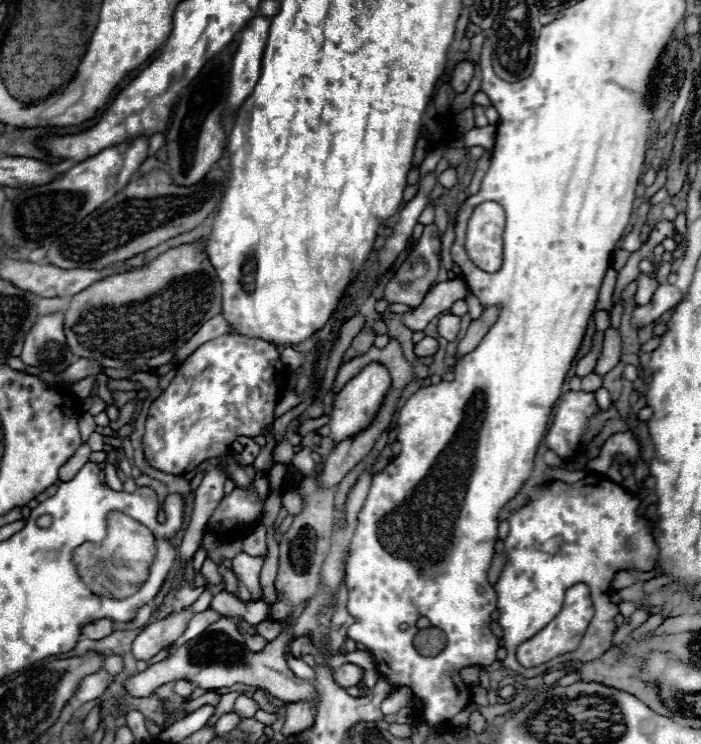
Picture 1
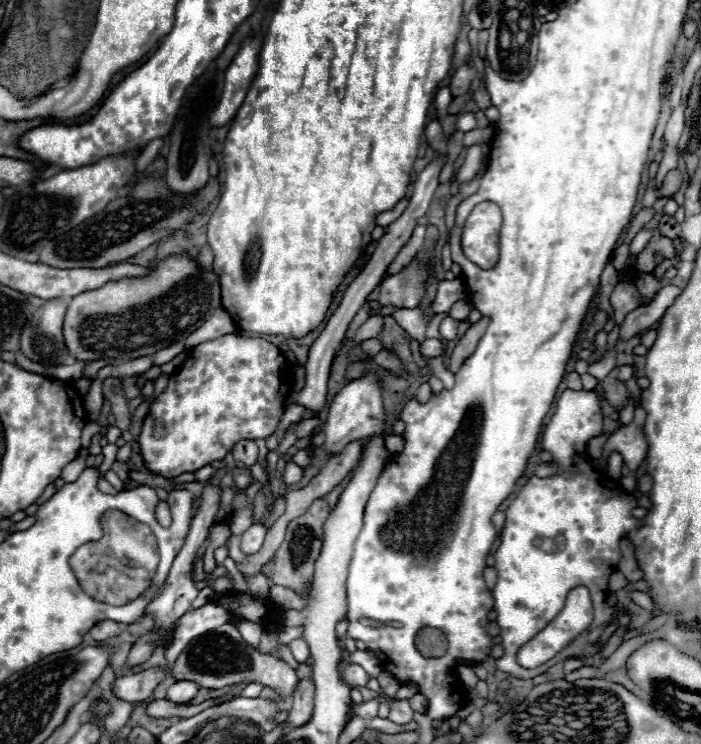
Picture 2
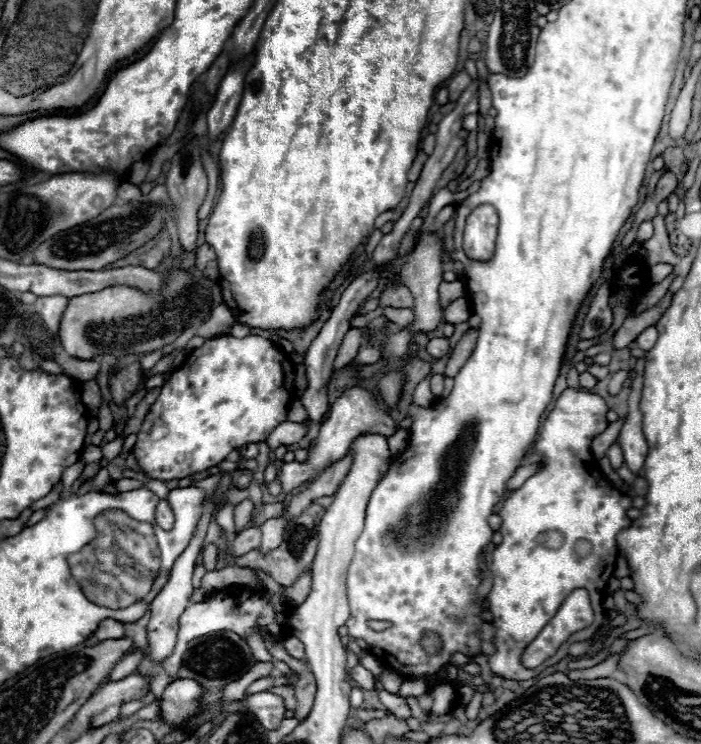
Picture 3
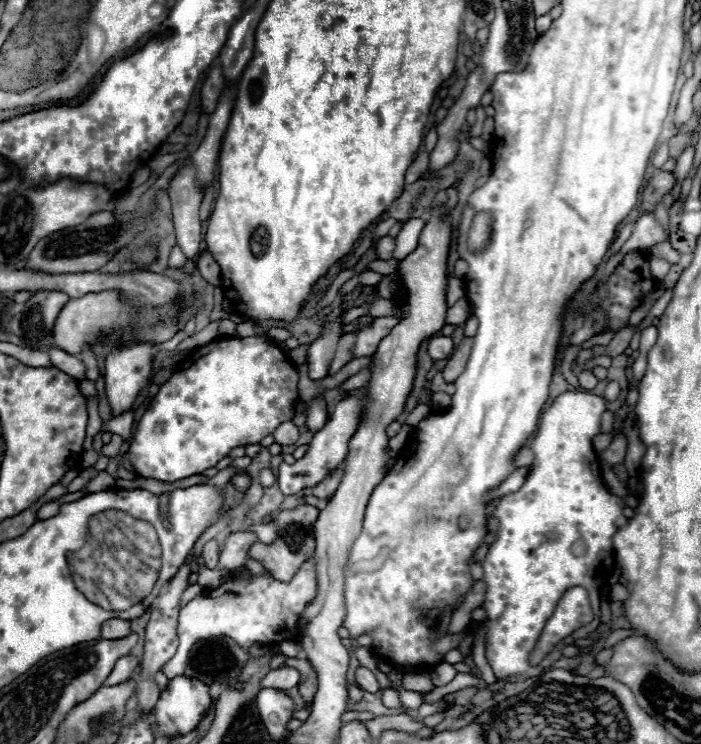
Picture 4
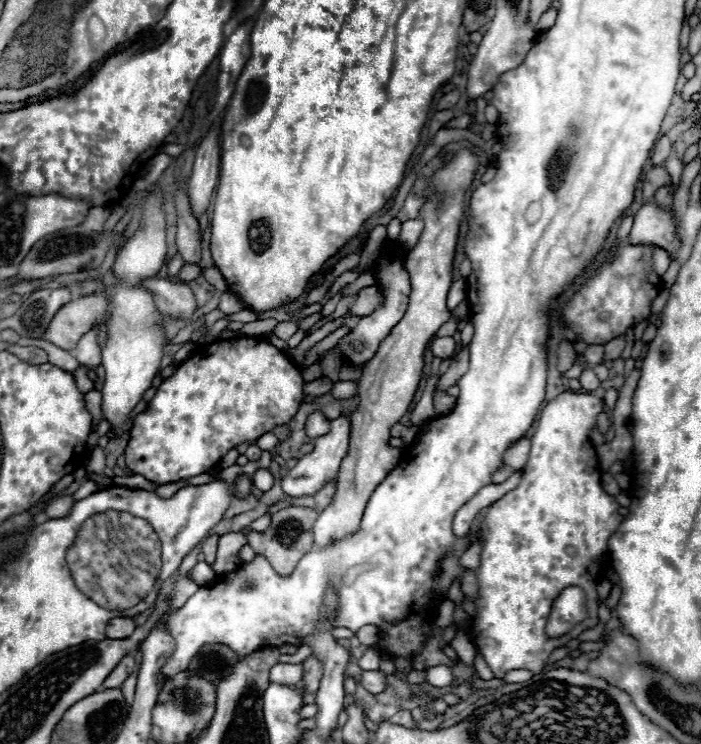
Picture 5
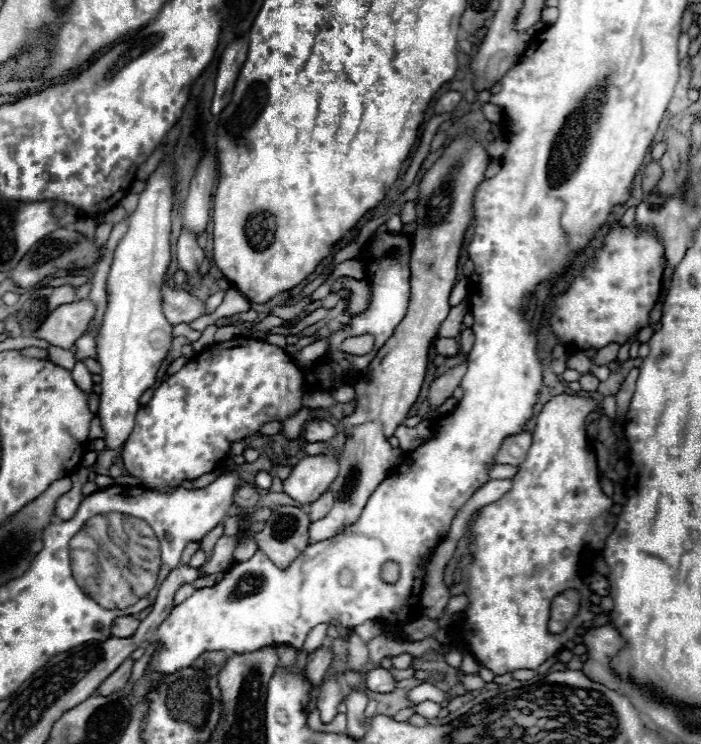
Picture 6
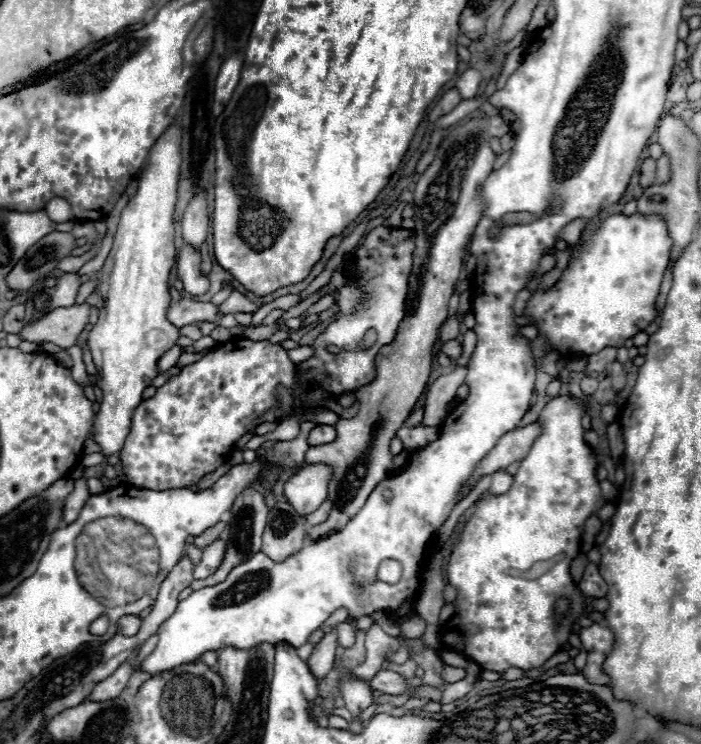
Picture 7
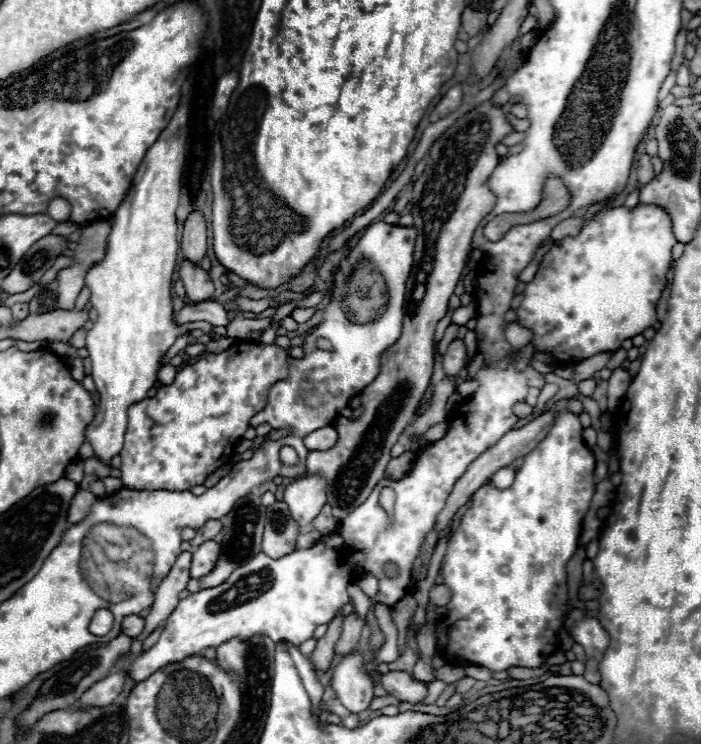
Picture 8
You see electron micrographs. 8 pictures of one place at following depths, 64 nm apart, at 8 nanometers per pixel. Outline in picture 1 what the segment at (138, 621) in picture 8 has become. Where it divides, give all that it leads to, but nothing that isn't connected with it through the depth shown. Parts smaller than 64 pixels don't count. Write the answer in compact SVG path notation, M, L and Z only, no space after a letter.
M104 618L104 620L96 620L96 622L88 624L88 626L84 626L82 628L82 636L90 638L90 640L100 640L100 638L110 636L114 630L116 630L114 624L108 618Z

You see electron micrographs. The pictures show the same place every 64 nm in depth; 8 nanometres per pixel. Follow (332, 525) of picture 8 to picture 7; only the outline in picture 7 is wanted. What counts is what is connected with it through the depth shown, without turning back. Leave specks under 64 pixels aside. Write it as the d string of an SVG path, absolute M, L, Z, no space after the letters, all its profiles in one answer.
M326 500L312 516L308 516L308 524L312 524L312 526L316 526L316 524L322 524L322 522L326 522L326 518L328 518L328 514L330 514L330 510L332 510L332 502L330 500Z

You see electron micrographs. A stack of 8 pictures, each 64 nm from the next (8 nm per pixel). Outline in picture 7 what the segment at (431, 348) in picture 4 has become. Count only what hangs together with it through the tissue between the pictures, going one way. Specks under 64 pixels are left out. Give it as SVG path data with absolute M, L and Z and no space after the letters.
M458 340L444 342L444 344L442 344L442 352L444 352L452 362L456 362L456 360L460 358L460 354L462 354L462 344L460 344Z

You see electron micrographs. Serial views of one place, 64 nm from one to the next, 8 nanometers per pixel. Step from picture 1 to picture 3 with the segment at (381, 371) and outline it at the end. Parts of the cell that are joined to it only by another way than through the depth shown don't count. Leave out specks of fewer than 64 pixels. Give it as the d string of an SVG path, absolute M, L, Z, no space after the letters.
M352 386L350 390L346 390L332 406L330 406L330 412L326 416L326 420L322 422L320 426L320 432L318 432L318 438L316 438L316 444L308 448L308 458L306 462L290 462L290 464L282 464L280 466L280 484L282 484L282 494L290 494L294 488L298 488L300 484L304 482L312 482L316 480L322 470L330 464L334 464L336 460L342 460L346 454L348 454L348 448L352 444L352 440L364 432L378 432L378 434L384 434L384 436L392 436L396 434L398 426L396 422L384 412L378 408L376 400L372 398L370 392L366 392L364 388L360 386Z

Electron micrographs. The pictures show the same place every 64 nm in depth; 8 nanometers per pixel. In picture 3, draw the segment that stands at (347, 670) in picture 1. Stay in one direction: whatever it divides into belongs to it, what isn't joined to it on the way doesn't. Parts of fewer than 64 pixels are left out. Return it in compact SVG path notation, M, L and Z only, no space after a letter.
M354 666L352 670L350 670L350 676L352 676L352 680L360 686L360 688L364 688L364 690L374 690L374 684L376 684L376 678L374 678L374 674L372 672L368 672L364 666Z

